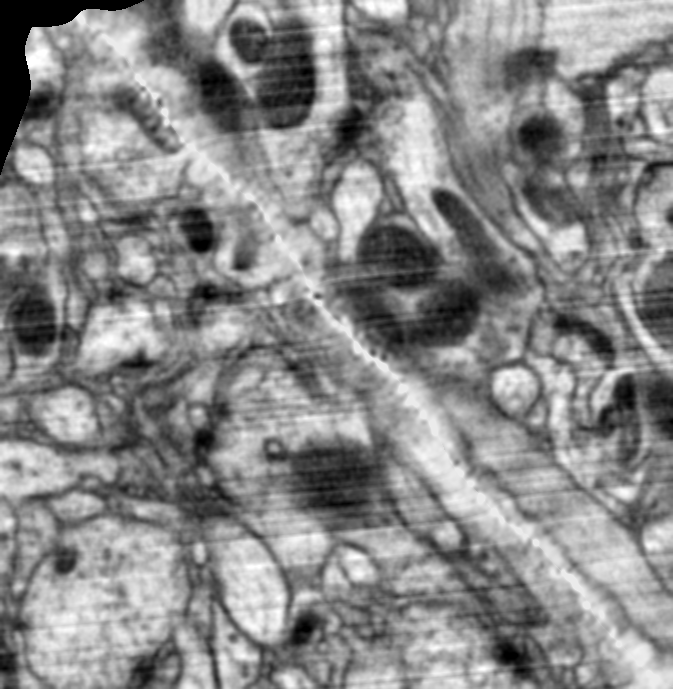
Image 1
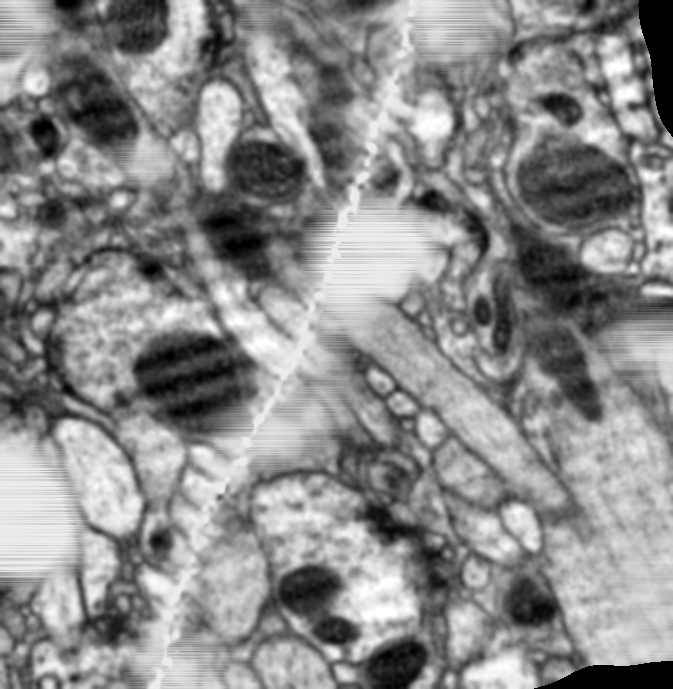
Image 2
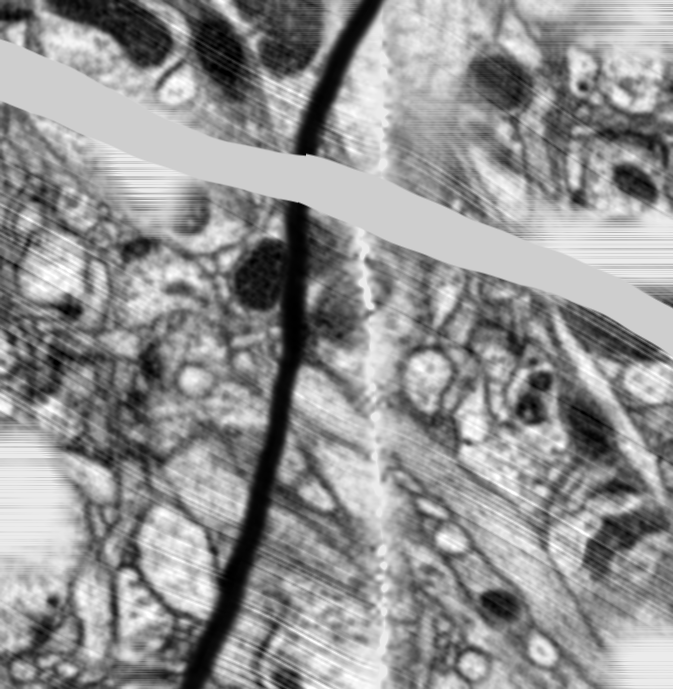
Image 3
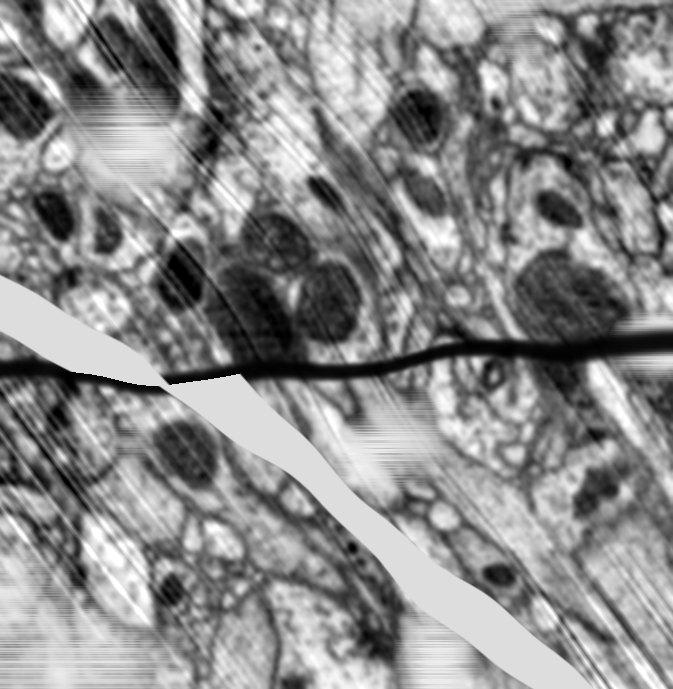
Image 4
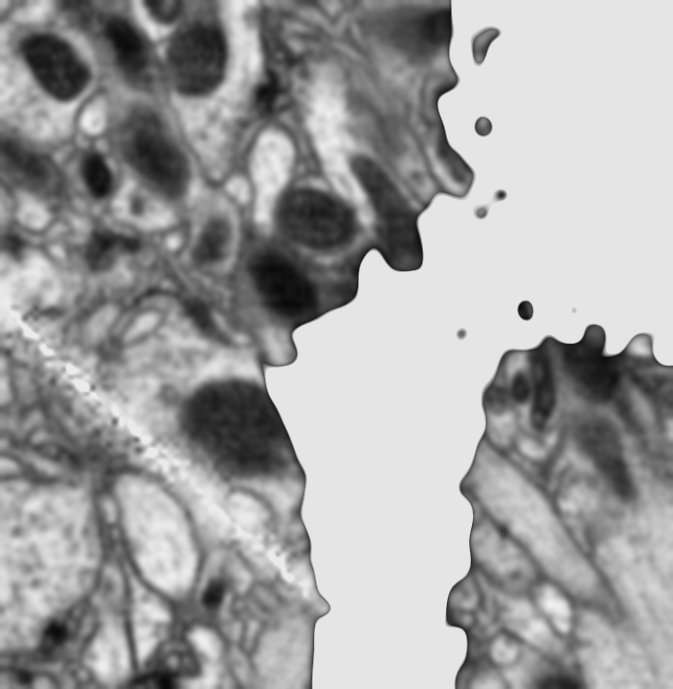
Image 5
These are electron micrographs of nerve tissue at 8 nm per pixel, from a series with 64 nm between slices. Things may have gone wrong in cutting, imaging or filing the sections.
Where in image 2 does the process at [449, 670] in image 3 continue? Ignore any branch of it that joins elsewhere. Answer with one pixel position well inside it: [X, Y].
[469, 627]

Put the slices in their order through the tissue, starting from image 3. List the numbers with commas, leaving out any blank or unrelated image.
3, 4, 1, 5, 2

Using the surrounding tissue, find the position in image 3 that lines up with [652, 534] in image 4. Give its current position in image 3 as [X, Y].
[662, 591]

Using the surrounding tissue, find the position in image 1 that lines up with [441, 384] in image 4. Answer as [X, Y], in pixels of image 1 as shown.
[561, 418]

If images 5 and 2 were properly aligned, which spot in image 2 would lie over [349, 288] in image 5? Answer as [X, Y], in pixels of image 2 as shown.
[301, 239]

